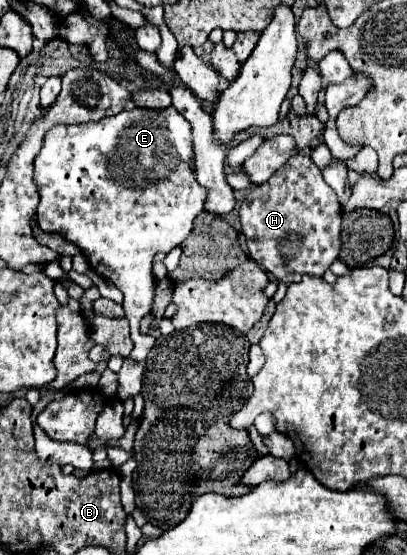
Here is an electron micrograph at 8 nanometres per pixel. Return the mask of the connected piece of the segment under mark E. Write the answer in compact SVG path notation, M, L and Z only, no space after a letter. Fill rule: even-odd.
M172 105L158 111L138 107L86 125L58 125L44 137L44 145L34 161L34 177L42 193L38 227L48 233L60 233L78 245L90 267L124 293L122 307L130 317L134 341L130 357L142 363L156 341L152 335L140 333L140 321L150 313L156 285L152 259L158 251L170 251L188 237L194 219L204 211L208 195L208 189L196 181L192 125Z

